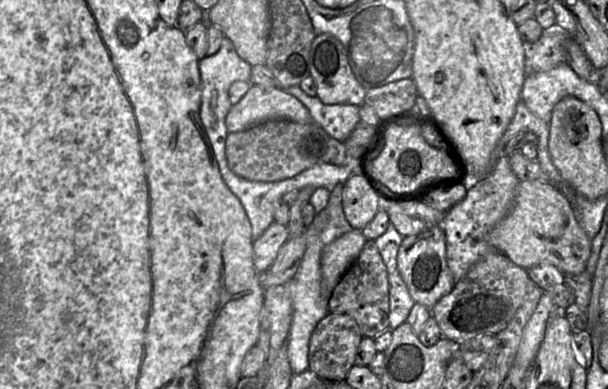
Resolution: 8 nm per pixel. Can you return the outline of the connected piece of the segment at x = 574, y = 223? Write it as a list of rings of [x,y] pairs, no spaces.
[[[538,180],[518,183],[513,206],[490,232],[489,244],[526,270],[537,264],[550,264],[568,275],[586,271],[592,248],[569,201],[554,185]]]

